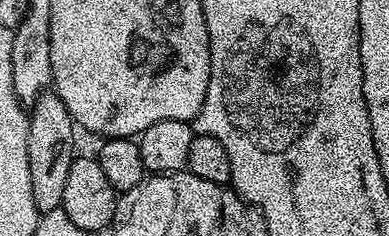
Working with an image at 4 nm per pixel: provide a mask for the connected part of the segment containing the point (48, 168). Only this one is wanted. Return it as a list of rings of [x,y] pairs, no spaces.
[[[53,92],[40,95],[29,109],[28,117],[28,172],[32,172],[32,200],[36,200],[39,215],[43,215],[59,209],[64,200],[68,168],[72,168],[76,157],[76,123],[68,108],[64,108],[64,100]]]

